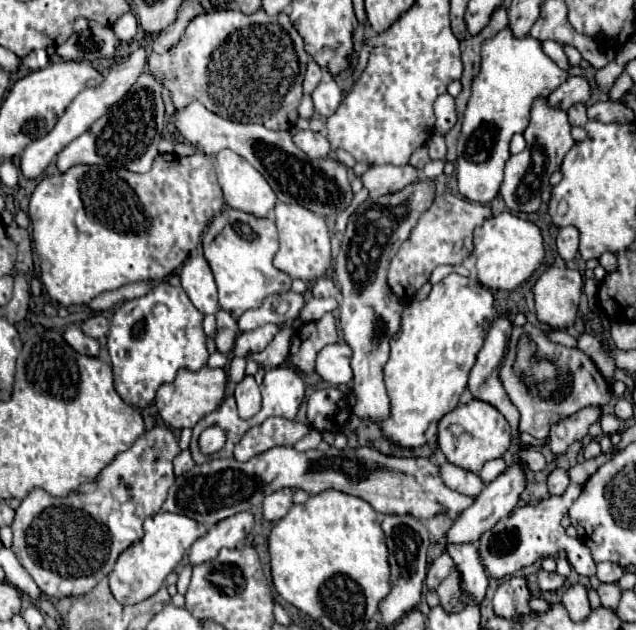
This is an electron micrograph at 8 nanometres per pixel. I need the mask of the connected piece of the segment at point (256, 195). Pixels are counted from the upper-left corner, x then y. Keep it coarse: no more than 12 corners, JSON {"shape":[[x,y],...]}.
{"shape":[[231,149],[215,155],[229,207],[267,217],[277,197]]}

